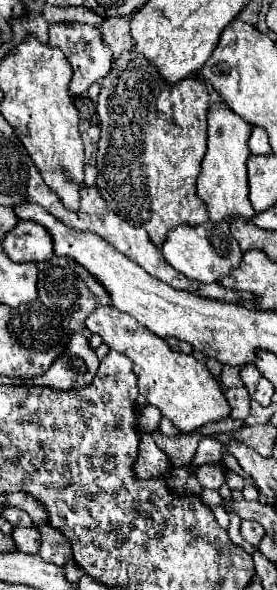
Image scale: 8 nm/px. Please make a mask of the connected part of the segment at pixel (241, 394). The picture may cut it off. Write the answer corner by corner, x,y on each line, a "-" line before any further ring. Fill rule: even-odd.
234,387
226,389
226,399
232,407
232,419
246,419
250,413
250,393
246,387

